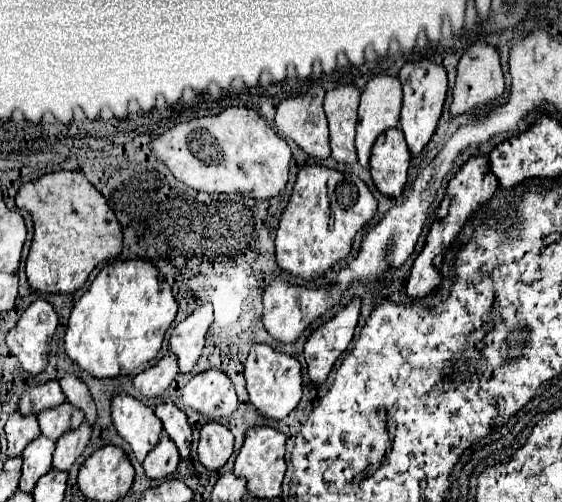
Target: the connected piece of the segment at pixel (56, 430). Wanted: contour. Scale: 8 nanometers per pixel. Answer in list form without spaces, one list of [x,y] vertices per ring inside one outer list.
[[[63,402],[57,408],[41,412],[37,416],[37,420],[39,420],[43,436],[47,436],[51,440],[59,440],[59,436],[63,436],[65,432],[79,428],[79,424],[85,420],[85,416],[79,408],[73,408],[71,404]]]

